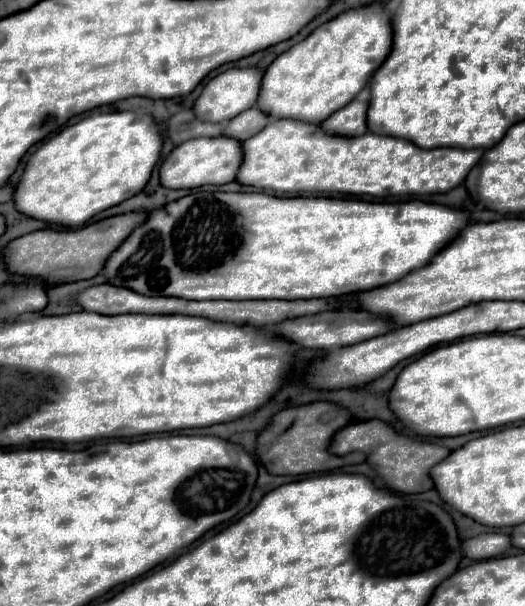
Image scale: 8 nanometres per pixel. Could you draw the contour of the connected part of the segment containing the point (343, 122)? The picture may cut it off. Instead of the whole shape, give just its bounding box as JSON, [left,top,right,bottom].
[322,101,368,137]

